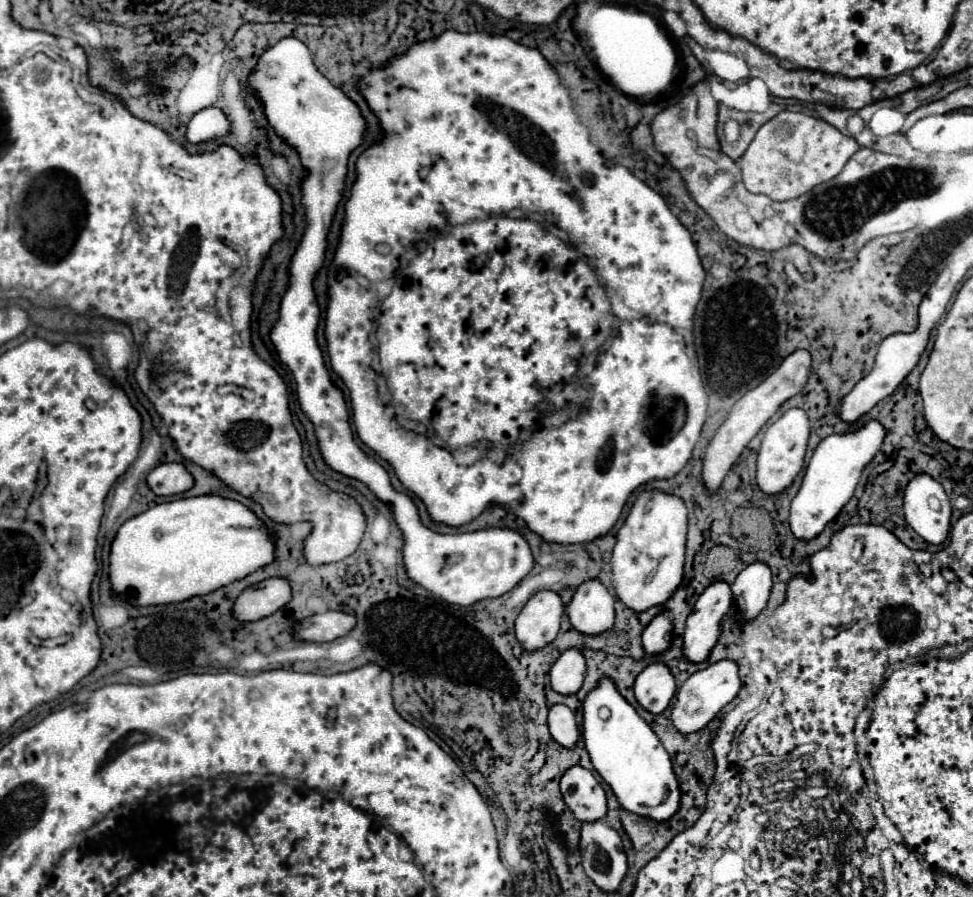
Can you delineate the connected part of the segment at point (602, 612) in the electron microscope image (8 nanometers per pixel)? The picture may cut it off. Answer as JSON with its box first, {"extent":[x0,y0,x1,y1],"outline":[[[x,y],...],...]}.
{"extent":[567,579,615,635],"outline":[[[595,579],[585,581],[573,595],[567,607],[567,617],[581,635],[601,635],[613,629],[615,601],[607,587]]]}

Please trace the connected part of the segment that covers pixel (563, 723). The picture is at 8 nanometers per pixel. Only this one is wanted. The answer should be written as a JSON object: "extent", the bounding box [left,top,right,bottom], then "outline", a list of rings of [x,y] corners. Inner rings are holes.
{"extent":[549,705,579,749],"outline":[[[553,705],[549,709],[549,731],[551,737],[565,749],[573,749],[579,741],[579,727],[575,715],[565,705]]]}

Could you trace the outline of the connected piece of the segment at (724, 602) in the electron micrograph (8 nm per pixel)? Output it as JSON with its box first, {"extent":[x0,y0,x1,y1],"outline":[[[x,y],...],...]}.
{"extent":[683,583,733,663],"outline":[[[727,583],[709,585],[697,599],[693,613],[687,617],[683,635],[683,655],[691,663],[705,663],[721,635],[723,617],[727,617],[733,595]]]}

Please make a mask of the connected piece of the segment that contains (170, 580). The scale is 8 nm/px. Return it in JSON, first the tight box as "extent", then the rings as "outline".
{"extent":[109,495,273,607],"outline":[[[217,495],[175,499],[169,503],[155,505],[145,513],[127,519],[113,543],[109,553],[109,579],[115,595],[121,595],[133,607],[153,607],[183,603],[191,597],[207,595],[223,585],[239,581],[249,573],[265,567],[273,561],[273,543],[263,523],[245,505],[223,499]]]}

